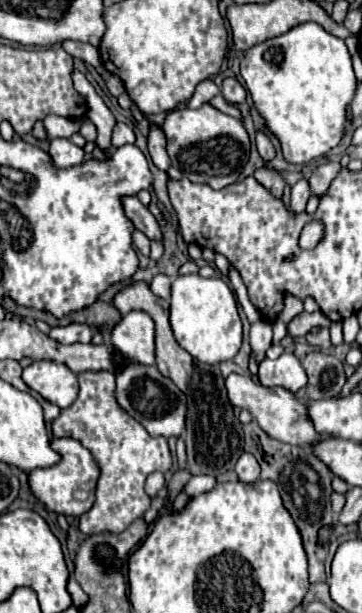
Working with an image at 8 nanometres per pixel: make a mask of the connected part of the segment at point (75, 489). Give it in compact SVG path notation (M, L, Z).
M52 438L50 444L52 444L52 450L56 450L60 454L60 462L50 468L36 468L36 470L28 472L30 490L48 510L54 510L54 512L66 514L66 516L82 516L94 504L94 492L96 492L100 468L94 462L94 458L90 456L90 452L82 444L78 444L78 440Z

